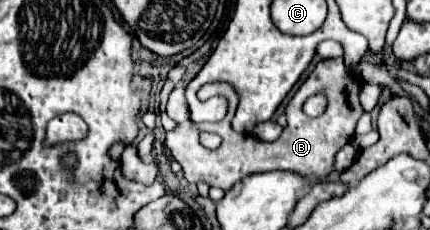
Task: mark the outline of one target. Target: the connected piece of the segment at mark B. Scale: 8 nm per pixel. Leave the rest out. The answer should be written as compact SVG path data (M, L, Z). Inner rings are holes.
M323 59L315 65L313 73L305 79L305 83L299 87L299 91L293 95L293 99L287 103L287 121L289 125L283 129L283 135L277 141L259 141L253 135L241 135L235 133L229 125L229 113L221 123L193 123L189 119L189 107L185 103L185 87L177 85L169 97L167 103L167 115L173 117L179 123L179 131L171 131L167 133L165 145L167 149L173 153L173 157L181 163L185 179L189 183L199 183L199 181L207 181L211 187L221 187L225 191L229 191L239 179L253 175L253 173L265 173L265 171L275 171L275 169L283 169L283 171L295 171L299 175L303 175L305 179L313 179L313 177L327 177L333 169L333 157L335 153L353 137L355 133L355 125L359 121L359 117L363 115L363 107L359 103L359 99L349 97L347 93L347 83L359 83L359 79L351 73L351 69L345 67L343 59ZM315 91L325 91L329 105L327 111L317 117L311 119L303 113L303 103L307 97L315 95ZM201 131L211 131L221 135L221 145L213 151L205 149L199 143L199 133Z

